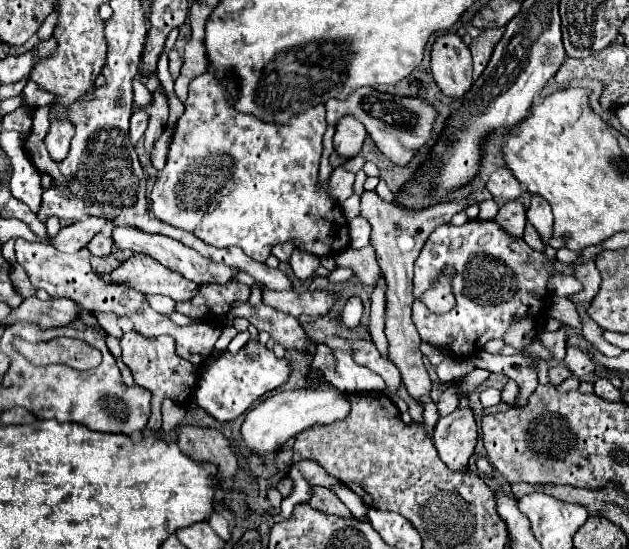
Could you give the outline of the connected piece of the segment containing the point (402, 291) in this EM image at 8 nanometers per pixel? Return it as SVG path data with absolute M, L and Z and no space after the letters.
M366 191L362 193L362 217L366 217L372 225L372 245L376 247L376 259L380 269L386 275L386 339L388 339L388 357L390 361L400 369L402 373L402 385L406 387L408 395L422 405L422 397L430 395L432 383L428 377L428 371L422 363L422 353L420 353L420 335L414 329L412 323L412 311L410 305L414 303L414 295L412 295L412 277L414 277L414 261L422 249L422 245L426 243L428 235L444 223L450 223L452 215L462 211L464 207L468 207L470 203L474 203L472 197L462 199L462 201L454 201L454 203L442 203L442 205L432 205L426 209L406 209L400 205L392 205L392 203L384 203L374 191Z

